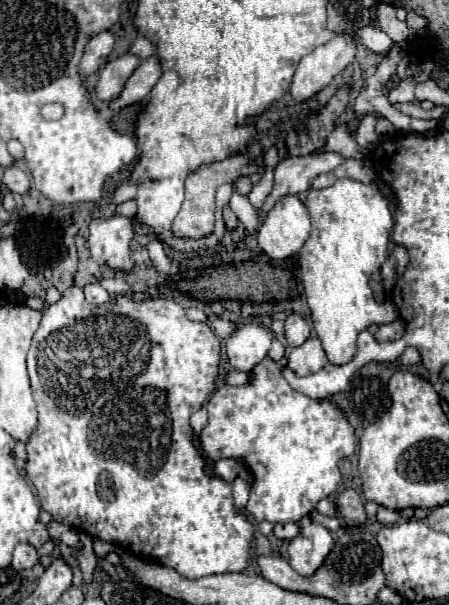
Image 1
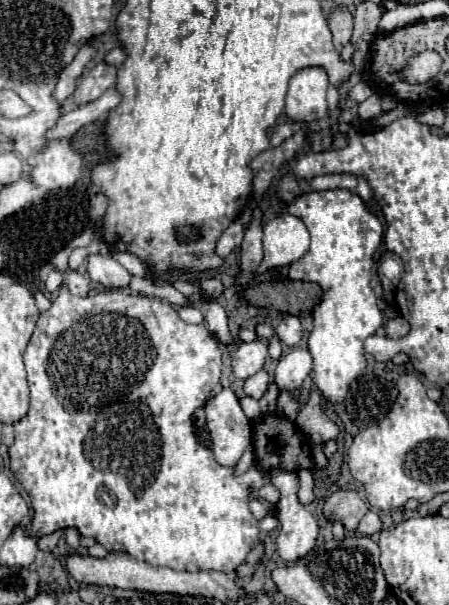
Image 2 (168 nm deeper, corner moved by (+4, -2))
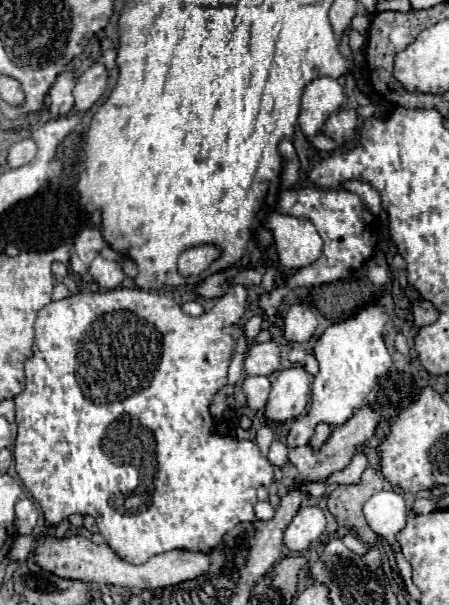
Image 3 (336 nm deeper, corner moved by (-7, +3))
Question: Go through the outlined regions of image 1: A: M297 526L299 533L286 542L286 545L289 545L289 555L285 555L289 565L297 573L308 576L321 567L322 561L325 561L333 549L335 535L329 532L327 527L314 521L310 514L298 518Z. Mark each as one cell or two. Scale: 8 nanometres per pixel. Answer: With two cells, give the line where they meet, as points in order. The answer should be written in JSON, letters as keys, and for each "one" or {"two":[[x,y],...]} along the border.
{"A":"one"}

